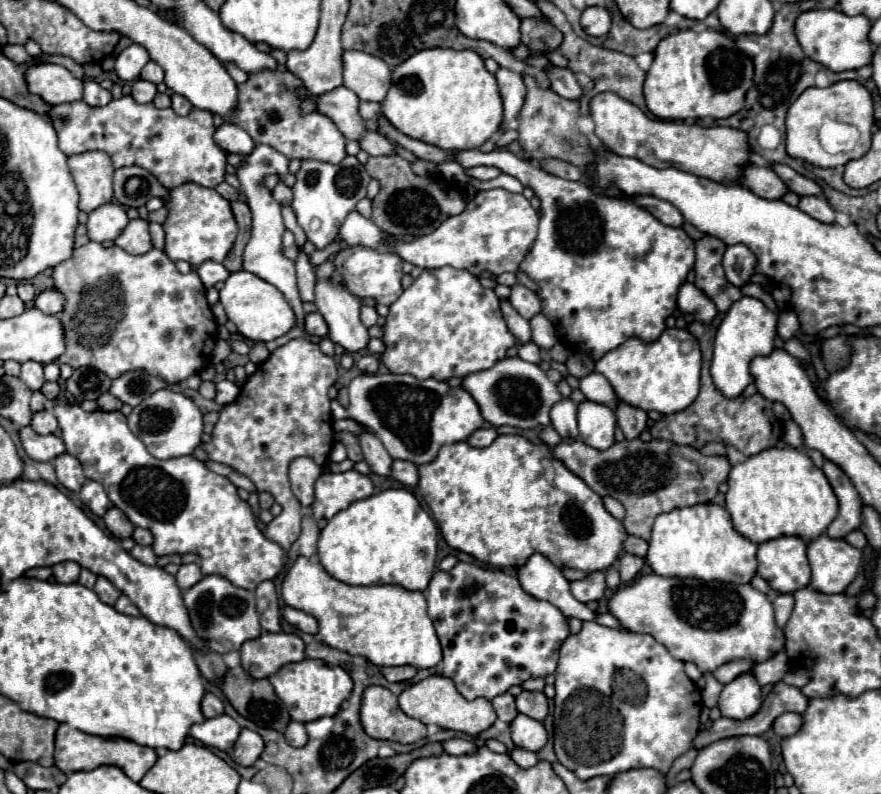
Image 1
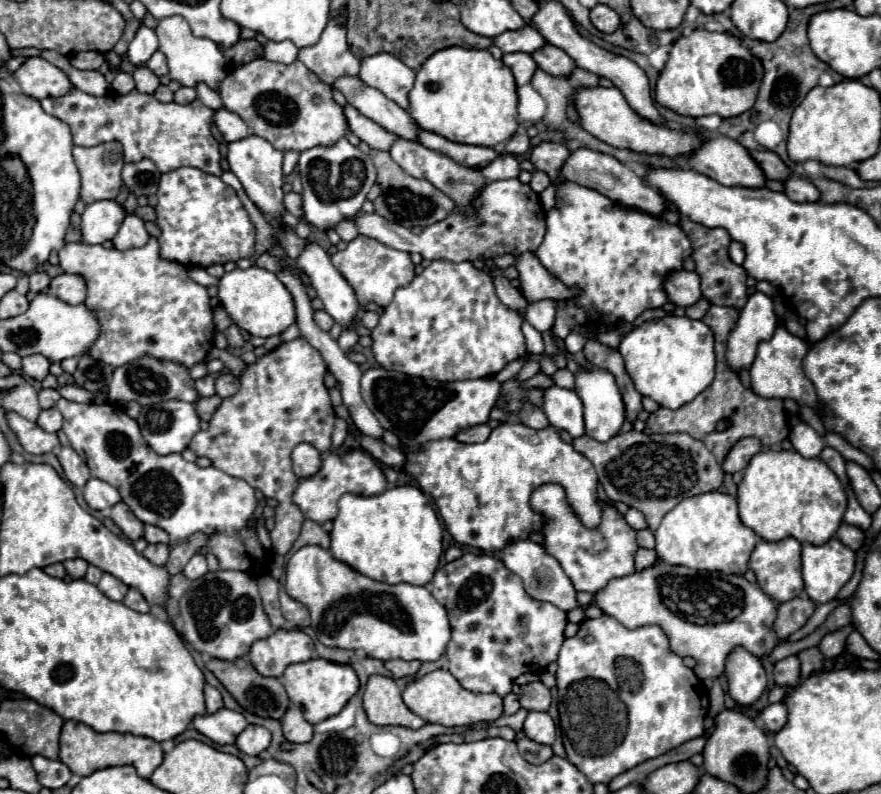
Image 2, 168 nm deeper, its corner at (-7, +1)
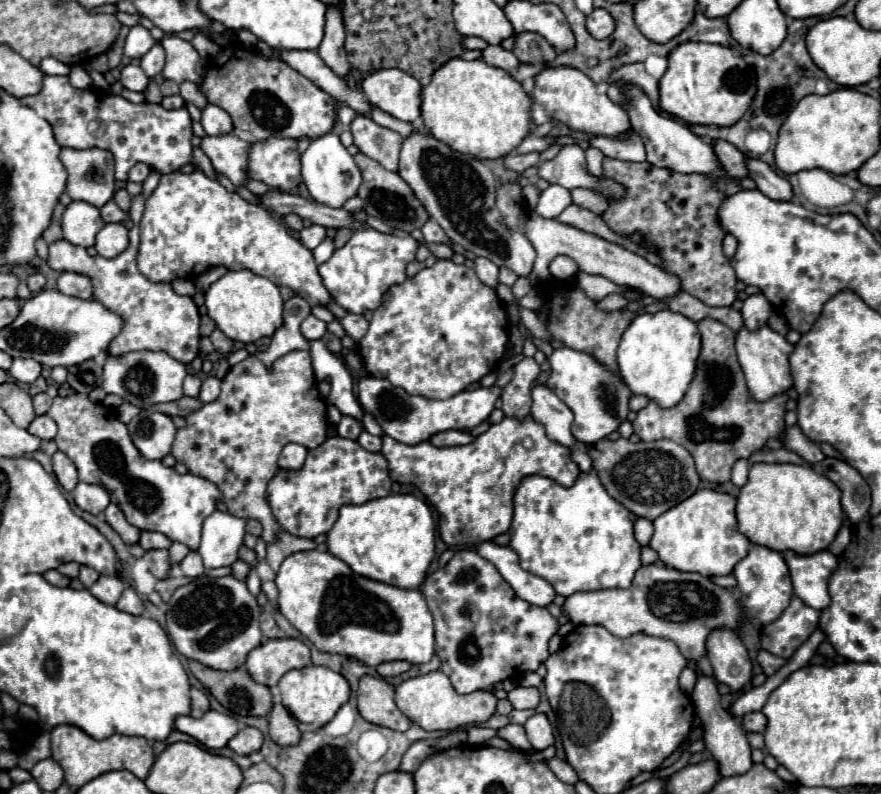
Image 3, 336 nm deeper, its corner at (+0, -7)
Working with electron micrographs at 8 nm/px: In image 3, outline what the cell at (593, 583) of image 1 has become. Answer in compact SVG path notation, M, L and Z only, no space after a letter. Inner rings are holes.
M595 468L581 472L569 488L539 474L525 476L513 494L509 548L517 552L523 570L545 578L561 596L571 596L575 592L595 592L603 588L629 588L637 568L641 566L641 544L637 544L633 536L633 522L629 520L629 514L631 512L621 502L613 500L605 492Z

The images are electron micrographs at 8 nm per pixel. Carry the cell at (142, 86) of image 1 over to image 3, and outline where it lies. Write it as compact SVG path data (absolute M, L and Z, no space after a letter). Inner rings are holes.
M131 62L127 64L123 70L121 70L121 78L119 82L129 88L129 90L135 90L135 92L143 92L149 84L149 78L145 76L143 68L137 64L137 62Z

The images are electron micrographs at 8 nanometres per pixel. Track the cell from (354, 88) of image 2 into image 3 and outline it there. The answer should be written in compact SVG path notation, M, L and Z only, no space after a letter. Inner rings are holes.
M273 50L273 56L281 58L293 70L329 92L335 100L357 110L357 114L367 114L369 102L363 98L363 94L359 90L351 90L343 78L335 76L313 50Z

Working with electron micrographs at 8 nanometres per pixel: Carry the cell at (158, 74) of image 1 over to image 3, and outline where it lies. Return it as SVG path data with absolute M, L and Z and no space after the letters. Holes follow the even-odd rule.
M155 44L155 46L141 58L141 68L145 70L145 74L147 74L149 78L153 78L153 76L161 74L163 66L165 66L165 50L161 48L161 44Z

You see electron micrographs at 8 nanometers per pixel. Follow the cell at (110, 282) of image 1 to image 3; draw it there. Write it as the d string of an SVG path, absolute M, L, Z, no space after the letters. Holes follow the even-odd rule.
M143 192L137 194L133 198L133 206L129 210L129 216L133 220L133 228L129 230L129 246L115 258L101 258L101 256L89 256L85 248L81 246L73 246L67 240L55 240L49 244L49 258L47 264L53 270L61 270L61 272L81 272L85 276L89 276L93 280L93 296L95 300L99 300L103 306L107 306L109 310L117 312L123 320L125 326L121 330L121 334L109 344L107 352L113 356L121 356L127 352L137 352L137 350L165 350L169 356L173 356L175 360L187 364L191 362L197 352L199 352L199 312L197 306L193 302L191 296L179 296L173 292L171 284L155 284L149 282L139 270L137 270L137 248L139 248L139 220L143 216L143 206L145 206L145 196Z

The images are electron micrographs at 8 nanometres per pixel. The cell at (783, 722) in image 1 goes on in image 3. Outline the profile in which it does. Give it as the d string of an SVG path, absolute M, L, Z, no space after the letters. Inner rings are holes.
M749 712L741 718L741 726L745 732L763 732L767 718L761 712Z

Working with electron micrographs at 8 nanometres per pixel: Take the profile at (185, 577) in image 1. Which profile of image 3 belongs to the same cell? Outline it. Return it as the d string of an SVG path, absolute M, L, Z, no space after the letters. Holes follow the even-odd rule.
M189 552L189 554L181 560L179 568L181 568L181 574L183 574L183 576L189 576L189 578L201 576L201 574L205 572L205 566L203 566L203 560L201 560L199 552Z

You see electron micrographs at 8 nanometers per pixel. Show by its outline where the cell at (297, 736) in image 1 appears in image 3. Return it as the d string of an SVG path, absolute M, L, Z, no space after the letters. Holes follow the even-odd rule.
M273 704L269 712L269 736L279 746L295 746L301 740L297 720L283 704Z

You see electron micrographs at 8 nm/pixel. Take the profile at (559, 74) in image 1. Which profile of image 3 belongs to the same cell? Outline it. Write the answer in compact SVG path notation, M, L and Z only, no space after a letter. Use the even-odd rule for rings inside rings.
M521 32L521 34L515 34L513 38L515 38L515 44L511 52L519 58L519 62L549 64L557 56L555 48L535 32Z

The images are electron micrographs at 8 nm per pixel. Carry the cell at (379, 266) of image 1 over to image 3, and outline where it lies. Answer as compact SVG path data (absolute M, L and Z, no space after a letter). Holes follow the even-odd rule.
M365 226L361 232L353 232L349 242L337 248L333 256L319 266L319 276L341 308L353 314L363 314L367 310L375 310L381 304L383 294L407 278L405 266L415 260L417 246L419 242L413 240L411 234L383 234Z

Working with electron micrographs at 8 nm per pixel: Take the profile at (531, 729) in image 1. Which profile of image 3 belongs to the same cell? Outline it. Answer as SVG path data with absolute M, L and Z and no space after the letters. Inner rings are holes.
M533 714L525 722L525 732L527 732L527 738L535 750L545 750L555 742L553 728L545 714Z

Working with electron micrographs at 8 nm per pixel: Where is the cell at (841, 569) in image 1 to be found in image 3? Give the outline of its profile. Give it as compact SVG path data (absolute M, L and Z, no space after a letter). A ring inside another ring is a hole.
M787 550L783 552L783 558L789 566L795 596L819 612L825 610L829 606L827 580L837 568L837 556L833 556L829 550L821 550L809 556Z

